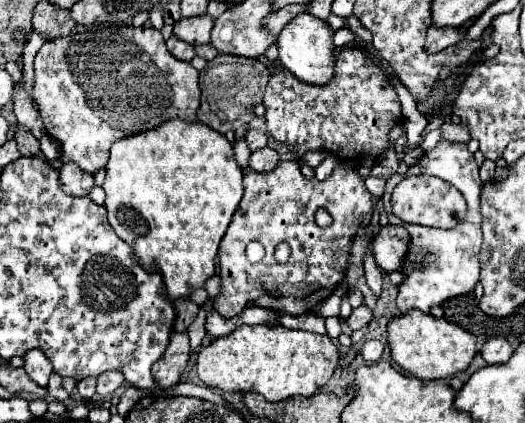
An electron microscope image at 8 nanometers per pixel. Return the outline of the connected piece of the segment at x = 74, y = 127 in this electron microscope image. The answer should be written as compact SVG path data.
M104 28L92 32L74 32L48 40L34 58L34 102L44 120L48 136L60 142L60 160L76 162L82 170L94 174L108 162L110 146L126 136L160 126L170 118L186 122L196 120L200 104L198 70L166 50L166 42L156 28Z

